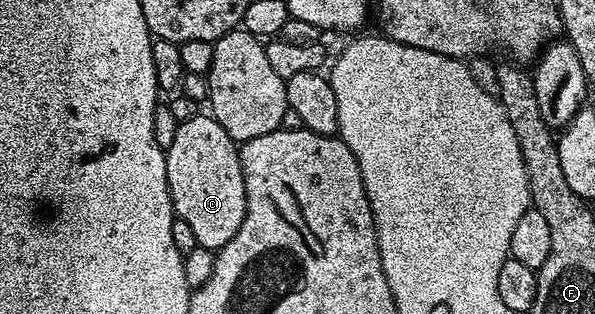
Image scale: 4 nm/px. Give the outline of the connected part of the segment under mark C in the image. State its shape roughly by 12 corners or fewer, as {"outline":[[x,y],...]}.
{"outline":[[214,117],[165,150],[174,214],[222,249],[245,218],[238,142]]}

